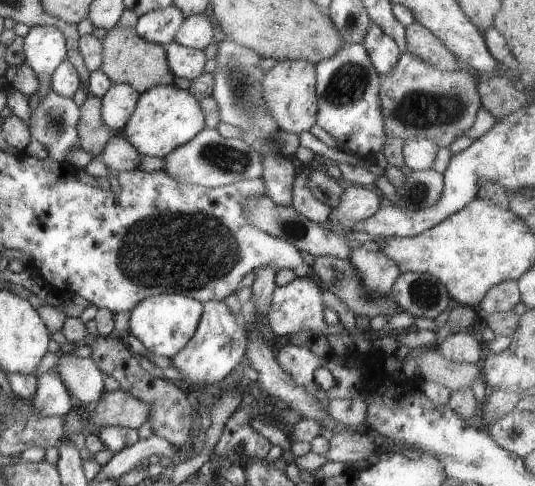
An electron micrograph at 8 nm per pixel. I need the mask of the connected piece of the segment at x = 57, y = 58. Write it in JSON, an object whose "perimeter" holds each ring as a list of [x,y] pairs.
{"perimeter":[[[36,25],[24,38],[22,54],[25,62],[39,77],[39,94],[47,96],[51,90],[54,70],[67,59],[67,43],[57,27]]]}

